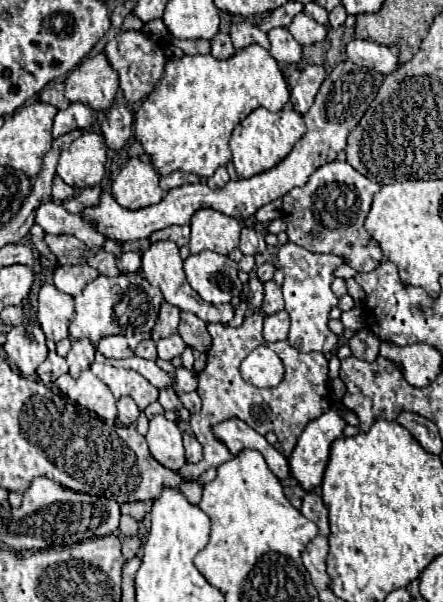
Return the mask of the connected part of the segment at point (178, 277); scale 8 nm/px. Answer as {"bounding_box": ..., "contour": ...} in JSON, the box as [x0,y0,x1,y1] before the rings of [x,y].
{"bounding_box":[141,241,235,323],"contour":[[[159,241],[159,243],[153,243],[145,253],[143,253],[143,261],[141,261],[141,269],[143,269],[143,275],[145,279],[159,287],[161,293],[163,293],[163,299],[171,305],[175,305],[179,311],[189,311],[193,315],[197,315],[199,319],[203,319],[205,323],[213,323],[213,321],[221,321],[221,323],[229,323],[233,319],[233,313],[235,309],[225,303],[223,307],[215,307],[211,303],[205,303],[201,301],[199,293],[191,289],[191,285],[187,283],[187,277],[183,273],[183,259],[179,257],[179,247],[173,243],[173,241]]]}

